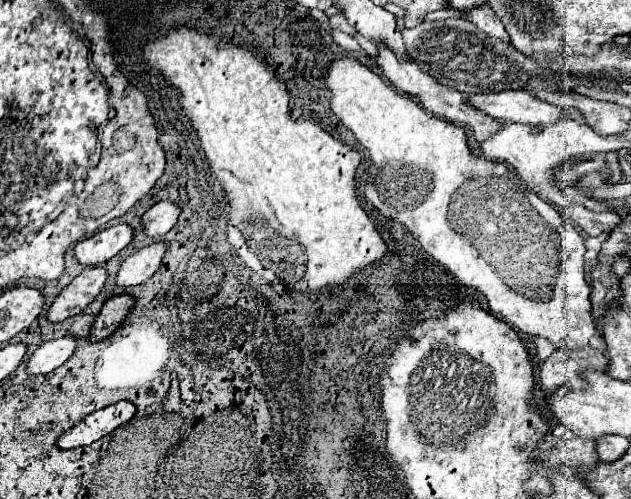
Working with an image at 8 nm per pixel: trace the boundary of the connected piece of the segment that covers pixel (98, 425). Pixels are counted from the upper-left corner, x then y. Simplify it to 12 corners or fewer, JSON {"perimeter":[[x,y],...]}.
{"perimeter":[[129,401],[87,415],[59,437],[59,449],[91,445],[135,415]]}

